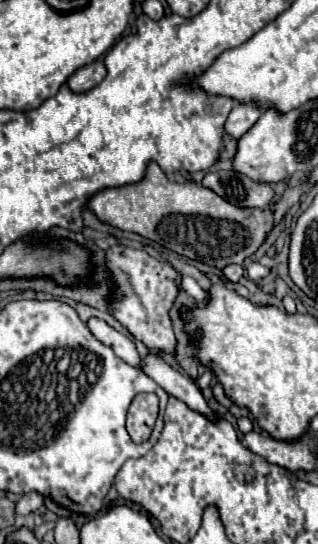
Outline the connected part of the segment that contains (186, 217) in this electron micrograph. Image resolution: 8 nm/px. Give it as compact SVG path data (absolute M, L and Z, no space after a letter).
M156 162L148 164L146 176L140 182L118 188L104 188L88 198L86 208L94 212L96 218L104 224L140 234L176 254L214 266L218 270L226 264L242 264L258 250L258 246L272 230L272 214L268 208L236 208L196 182L172 182Z

